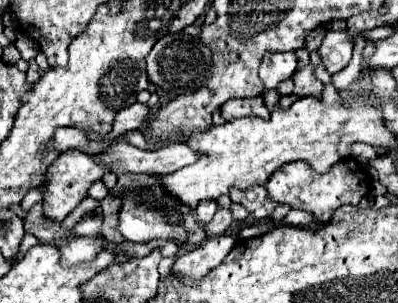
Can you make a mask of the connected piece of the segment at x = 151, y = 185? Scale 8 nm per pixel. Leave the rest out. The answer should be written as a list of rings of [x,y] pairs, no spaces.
[[[120,173],[116,185],[110,189],[110,195],[122,201],[116,231],[120,231],[122,237],[130,243],[148,243],[156,239],[166,239],[178,245],[180,243],[200,245],[202,241],[208,239],[204,227],[192,217],[192,207],[168,195],[168,191],[160,185],[160,177],[156,175]]]

